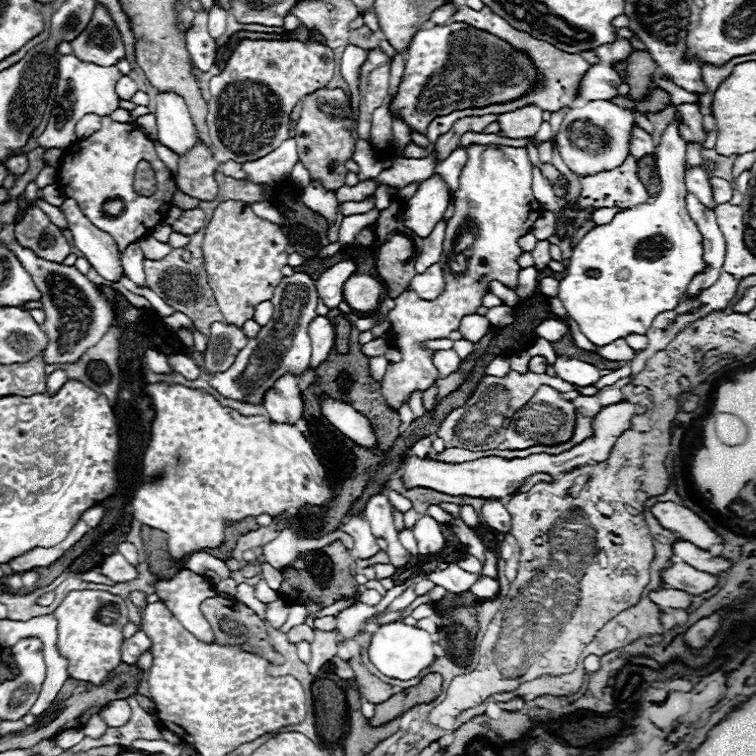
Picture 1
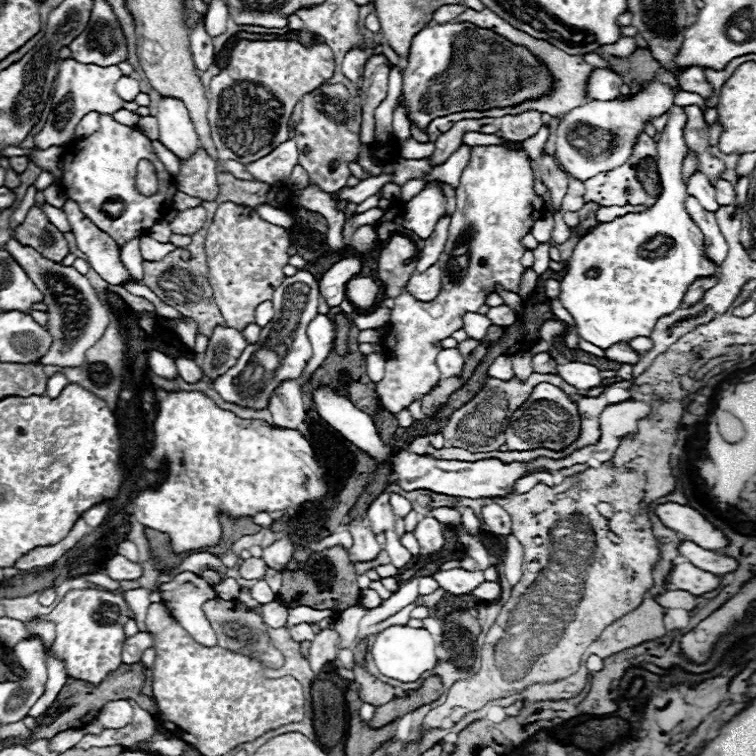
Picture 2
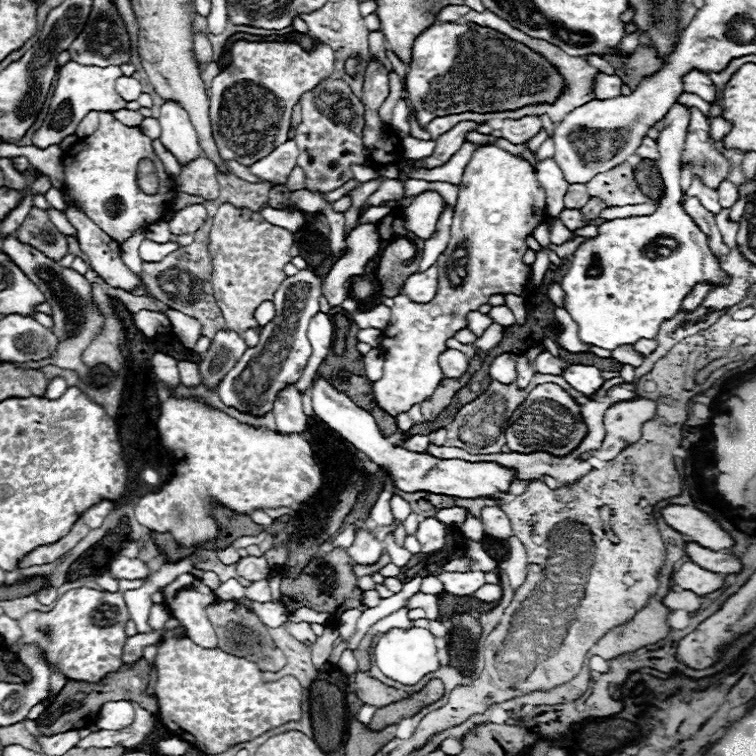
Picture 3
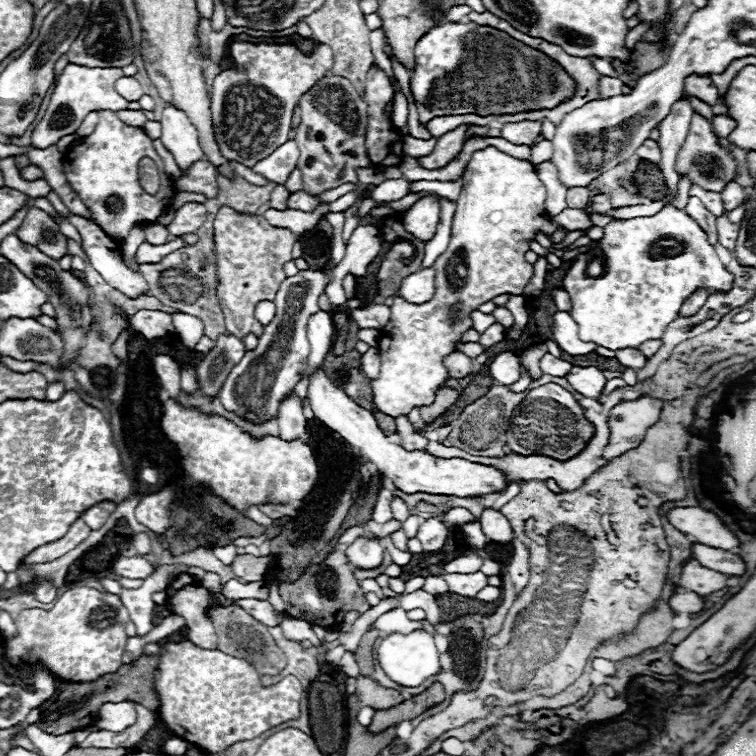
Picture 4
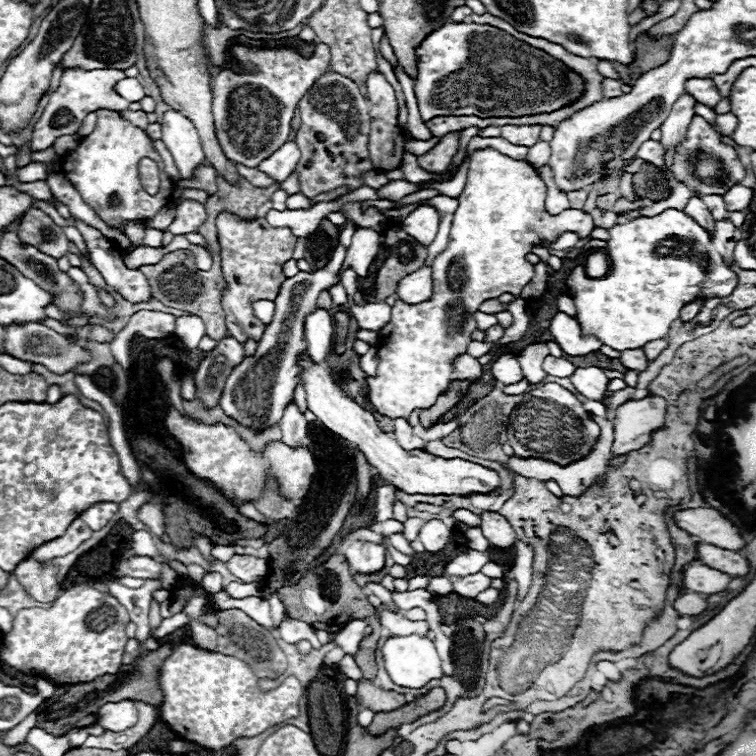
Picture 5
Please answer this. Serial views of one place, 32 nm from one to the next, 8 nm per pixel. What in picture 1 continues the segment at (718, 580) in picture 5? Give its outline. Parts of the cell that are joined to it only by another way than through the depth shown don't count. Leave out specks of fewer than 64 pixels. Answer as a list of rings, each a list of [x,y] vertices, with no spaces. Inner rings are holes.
[[[676,562],[668,570],[664,570],[662,580],[664,580],[666,588],[684,590],[684,592],[694,594],[694,596],[708,592],[718,584],[718,578],[714,574],[696,570],[694,566],[686,564],[686,562]]]

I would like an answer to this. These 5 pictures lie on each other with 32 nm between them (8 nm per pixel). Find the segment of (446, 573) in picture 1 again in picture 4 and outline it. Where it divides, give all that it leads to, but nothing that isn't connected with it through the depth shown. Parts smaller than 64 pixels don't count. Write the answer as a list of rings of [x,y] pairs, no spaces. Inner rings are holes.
[[[482,572],[474,574],[442,574],[442,578],[448,582],[450,592],[458,596],[468,596],[474,598],[484,586],[488,586],[488,580],[484,580]]]

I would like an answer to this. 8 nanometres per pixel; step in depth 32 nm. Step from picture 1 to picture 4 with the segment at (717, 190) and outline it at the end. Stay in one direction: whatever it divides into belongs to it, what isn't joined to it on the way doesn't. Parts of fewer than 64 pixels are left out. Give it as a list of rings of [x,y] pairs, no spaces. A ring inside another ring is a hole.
[[[736,182],[726,184],[726,188],[724,188],[724,192],[722,192],[722,202],[724,202],[724,208],[726,208],[726,210],[738,208],[738,206],[744,204],[746,200],[748,200],[748,194],[746,194],[746,190],[744,190],[740,184],[736,184]]]

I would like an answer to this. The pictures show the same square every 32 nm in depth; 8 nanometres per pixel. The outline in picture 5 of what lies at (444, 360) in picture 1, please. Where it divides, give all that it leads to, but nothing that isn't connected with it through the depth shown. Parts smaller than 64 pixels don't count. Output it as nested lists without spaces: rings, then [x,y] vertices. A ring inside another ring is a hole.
[[[464,354],[458,358],[456,362],[456,380],[478,380],[482,376],[482,364],[478,362],[478,358]]]

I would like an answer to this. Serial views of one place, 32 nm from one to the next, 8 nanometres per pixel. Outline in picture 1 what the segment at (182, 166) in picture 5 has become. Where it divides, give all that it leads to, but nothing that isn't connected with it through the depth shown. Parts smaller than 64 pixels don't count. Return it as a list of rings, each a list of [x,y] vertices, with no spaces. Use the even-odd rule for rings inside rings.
[[[158,92],[156,96],[156,122],[158,122],[158,142],[184,156],[198,142],[190,112],[184,100],[172,92]]]

